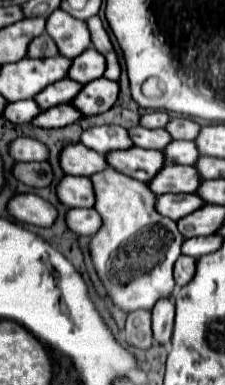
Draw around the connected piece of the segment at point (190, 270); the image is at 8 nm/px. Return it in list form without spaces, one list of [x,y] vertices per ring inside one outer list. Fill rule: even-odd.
[[[180,255],[178,261],[174,263],[174,281],[176,281],[176,285],[178,287],[186,285],[194,277],[194,271],[196,271],[196,259]]]

